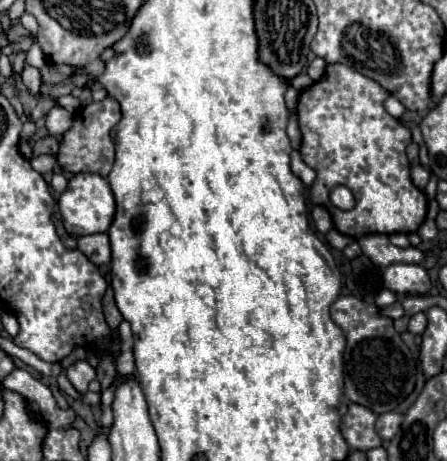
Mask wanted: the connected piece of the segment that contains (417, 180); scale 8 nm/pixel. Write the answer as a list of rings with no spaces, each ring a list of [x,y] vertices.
[[[420,164],[412,166],[412,182],[414,182],[420,190],[424,190],[424,186],[428,184],[428,178],[430,178],[430,174],[428,174]]]

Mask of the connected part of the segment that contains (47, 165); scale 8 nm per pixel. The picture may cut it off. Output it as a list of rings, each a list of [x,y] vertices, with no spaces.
[[[44,154],[44,156],[32,158],[32,160],[30,160],[30,164],[32,164],[32,168],[34,168],[36,172],[46,174],[46,172],[52,172],[52,168],[54,168],[54,164],[56,164],[56,158],[54,158],[54,156]]]

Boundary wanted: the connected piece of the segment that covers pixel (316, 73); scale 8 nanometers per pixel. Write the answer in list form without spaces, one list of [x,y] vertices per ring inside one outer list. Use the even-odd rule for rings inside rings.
[[[314,58],[310,64],[308,64],[308,76],[312,80],[320,80],[322,74],[324,74],[324,66],[326,66],[326,60],[324,58]]]

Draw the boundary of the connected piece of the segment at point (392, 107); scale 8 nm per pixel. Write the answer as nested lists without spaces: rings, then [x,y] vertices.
[[[390,96],[386,102],[384,102],[384,108],[394,116],[394,118],[400,118],[404,112],[406,112],[406,106],[402,106],[402,102],[398,102],[398,98]]]

